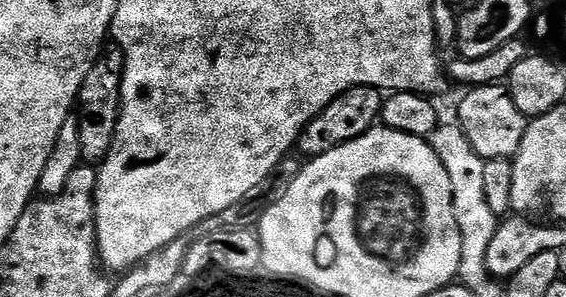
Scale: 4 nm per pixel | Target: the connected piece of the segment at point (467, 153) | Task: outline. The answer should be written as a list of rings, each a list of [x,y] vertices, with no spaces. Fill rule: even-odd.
[[[438,124],[435,132],[429,135],[427,141],[435,152],[435,156],[443,160],[443,168],[447,168],[447,176],[451,180],[451,196],[455,204],[455,220],[459,224],[459,236],[462,243],[484,244],[489,242],[495,237],[499,219],[495,216],[495,212],[491,212],[487,204],[487,195],[485,195],[483,168],[486,159],[481,158],[479,152],[475,152],[475,148],[471,148],[471,140],[467,140],[467,136],[457,124],[453,126]]]

